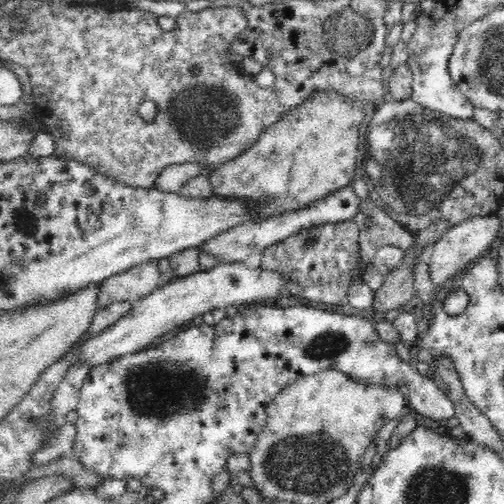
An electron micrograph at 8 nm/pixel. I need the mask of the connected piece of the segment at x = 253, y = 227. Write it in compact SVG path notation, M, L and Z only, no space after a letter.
M348 184L331 192L328 196L312 202L306 208L283 212L281 215L268 217L263 221L249 221L245 224L232 226L232 228L218 234L215 238L204 242L198 248L200 251L213 256L218 263L243 262L248 256L252 256L256 252L262 252L268 246L282 242L282 240L289 238L292 234L297 234L300 230L320 226L325 223L354 220L360 206L360 201L361 198L356 194L351 185Z

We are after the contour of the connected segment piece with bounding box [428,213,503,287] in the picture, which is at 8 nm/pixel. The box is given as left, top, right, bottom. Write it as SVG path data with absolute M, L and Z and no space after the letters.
M490 213L484 216L475 216L454 225L448 230L430 249L428 263L431 280L439 287L443 286L447 280L461 275L469 268L474 259L479 259L482 254L489 249L502 226L501 218Z

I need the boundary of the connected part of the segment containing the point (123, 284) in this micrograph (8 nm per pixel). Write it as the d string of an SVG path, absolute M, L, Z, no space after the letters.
M151 261L108 278L99 288L96 308L101 309L114 302L134 302L145 298L159 288L160 275L158 262Z

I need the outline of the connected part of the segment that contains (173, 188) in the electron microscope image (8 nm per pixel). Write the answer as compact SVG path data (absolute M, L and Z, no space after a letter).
M176 163L167 166L161 170L158 178L155 180L155 186L161 191L167 193L178 193L179 190L194 176L207 175L212 172L206 167L200 167L198 163Z

